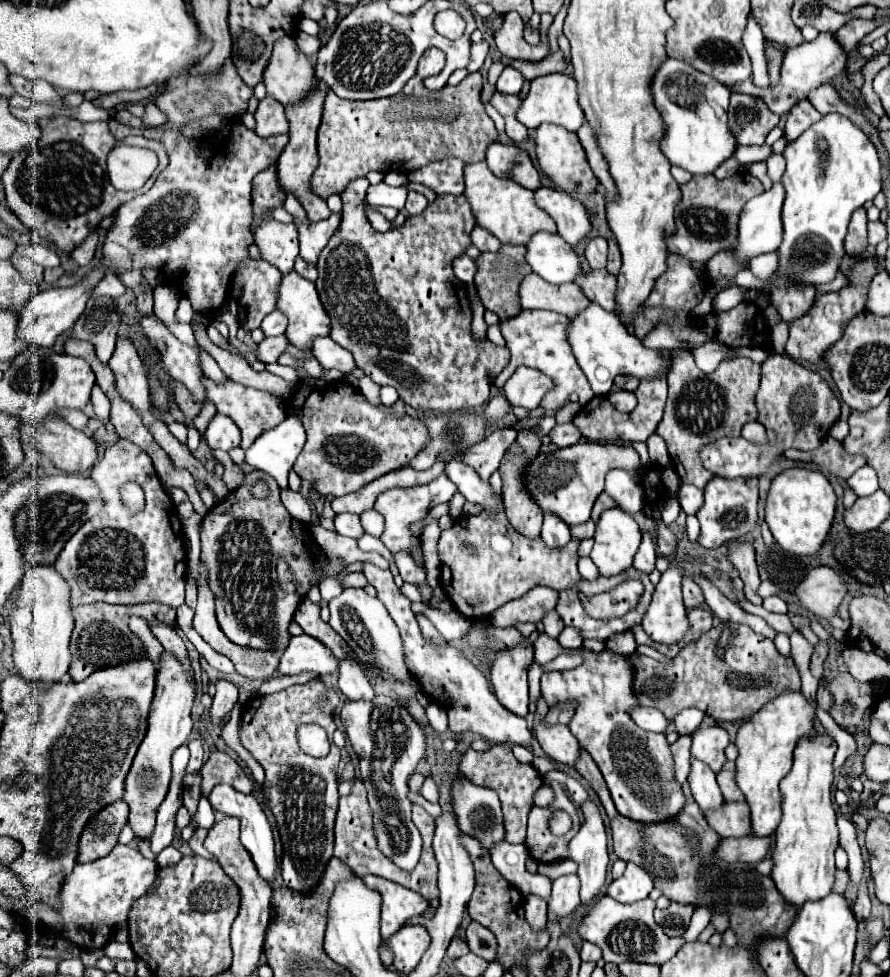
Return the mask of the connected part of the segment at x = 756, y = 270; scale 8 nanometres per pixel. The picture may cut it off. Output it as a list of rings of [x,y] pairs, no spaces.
[[[764,253],[758,255],[750,261],[750,271],[758,277],[758,279],[766,279],[766,275],[770,275],[778,265],[778,255],[776,253]]]

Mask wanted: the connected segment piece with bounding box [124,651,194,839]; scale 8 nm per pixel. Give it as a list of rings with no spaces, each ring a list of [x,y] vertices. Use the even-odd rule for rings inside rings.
[[[162,651],[160,655],[160,671],[156,679],[156,695],[150,709],[150,721],[144,741],[138,747],[134,763],[126,775],[124,783],[124,801],[130,807],[128,825],[136,833],[136,837],[150,837],[154,829],[154,815],[166,797],[172,767],[170,757],[176,747],[184,745],[192,733],[192,717],[190,709],[194,703],[194,671],[186,671],[186,665],[170,651]]]

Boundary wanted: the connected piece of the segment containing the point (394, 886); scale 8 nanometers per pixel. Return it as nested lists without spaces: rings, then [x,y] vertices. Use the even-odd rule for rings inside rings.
[[[364,875],[362,881],[366,883],[366,887],[370,887],[382,895],[380,933],[382,933],[384,941],[390,935],[394,935],[406,919],[422,915],[428,907],[428,901],[420,893],[414,893],[414,891],[410,891],[398,883],[392,883],[388,879]]]

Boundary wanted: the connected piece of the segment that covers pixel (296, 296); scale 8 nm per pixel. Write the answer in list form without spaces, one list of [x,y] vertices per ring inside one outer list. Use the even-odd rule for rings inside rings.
[[[290,271],[282,277],[276,309],[282,311],[288,319],[288,327],[286,327],[288,341],[300,349],[310,349],[310,343],[316,335],[328,335],[330,333],[330,319],[328,319],[328,315],[326,315],[326,311],[318,299],[314,283],[300,277],[296,271]]]

